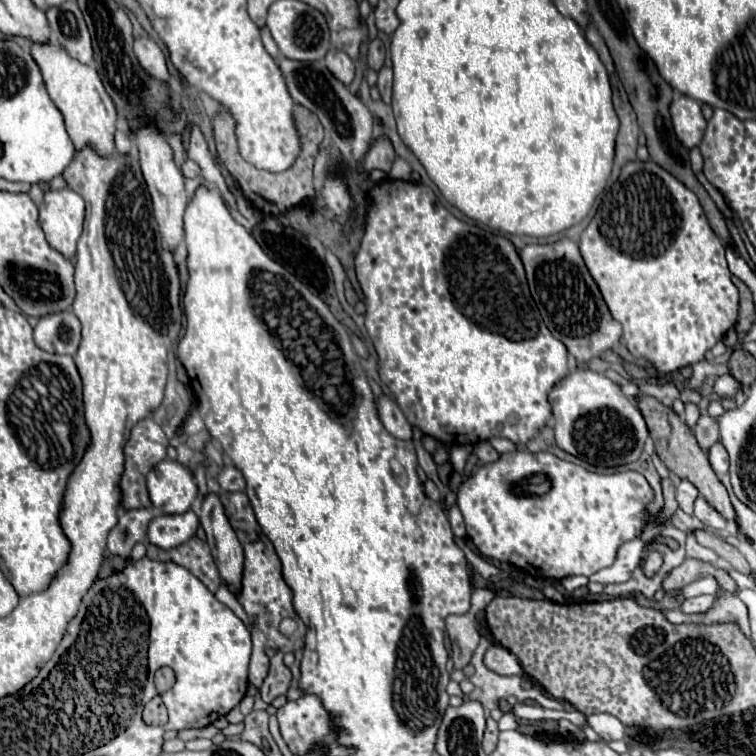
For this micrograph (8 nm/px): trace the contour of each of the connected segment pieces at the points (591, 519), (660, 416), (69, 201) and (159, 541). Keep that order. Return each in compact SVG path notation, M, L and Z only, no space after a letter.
M507 452L493 464L481 466L469 476L457 494L457 506L465 518L467 536L475 548L487 556L511 562L517 568L529 570L535 578L555 578L583 574L607 568L615 562L617 548L641 534L645 526L645 506L653 498L653 490L639 472L593 474L585 468L559 460L549 452Z
M641 396L637 400L637 406L647 422L647 428L649 428L649 436L653 438L655 442L655 450L657 450L657 456L661 458L661 462L679 478L685 478L689 480L703 498L707 498L707 502L711 502L711 506L715 506L715 510L719 510L719 514L723 514L723 518L727 518L729 522L735 522L735 508L731 506L731 500L729 500L729 494L725 490L725 486L719 482L717 474L713 472L705 452L699 448L693 432L689 430L689 426L685 422L681 422L681 418L669 408L669 406L663 406L661 402L657 402L655 398L651 396Z
M71 188L47 190L39 206L39 224L47 242L63 256L73 258L77 240L83 232L85 202Z
M191 510L183 514L173 514L173 516L155 516L147 530L147 538L155 546L163 550L171 550L187 542L187 538L195 534L197 524L199 520Z

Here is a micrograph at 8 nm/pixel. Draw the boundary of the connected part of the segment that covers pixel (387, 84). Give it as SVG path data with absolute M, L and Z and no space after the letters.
M383 66L379 70L379 80L377 80L377 90L381 94L381 100L385 104L391 104L391 90L393 90L393 72L391 68Z

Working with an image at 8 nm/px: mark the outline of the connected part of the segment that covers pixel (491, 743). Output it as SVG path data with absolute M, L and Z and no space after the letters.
M487 720L487 734L485 734L485 750L487 754L491 754L495 750L495 744L497 744L497 722L495 720Z

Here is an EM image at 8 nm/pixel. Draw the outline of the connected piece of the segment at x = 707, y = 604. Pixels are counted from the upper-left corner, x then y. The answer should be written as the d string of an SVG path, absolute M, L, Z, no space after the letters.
M695 596L695 598L687 598L681 604L681 610L685 614L705 614L713 608L715 596Z

